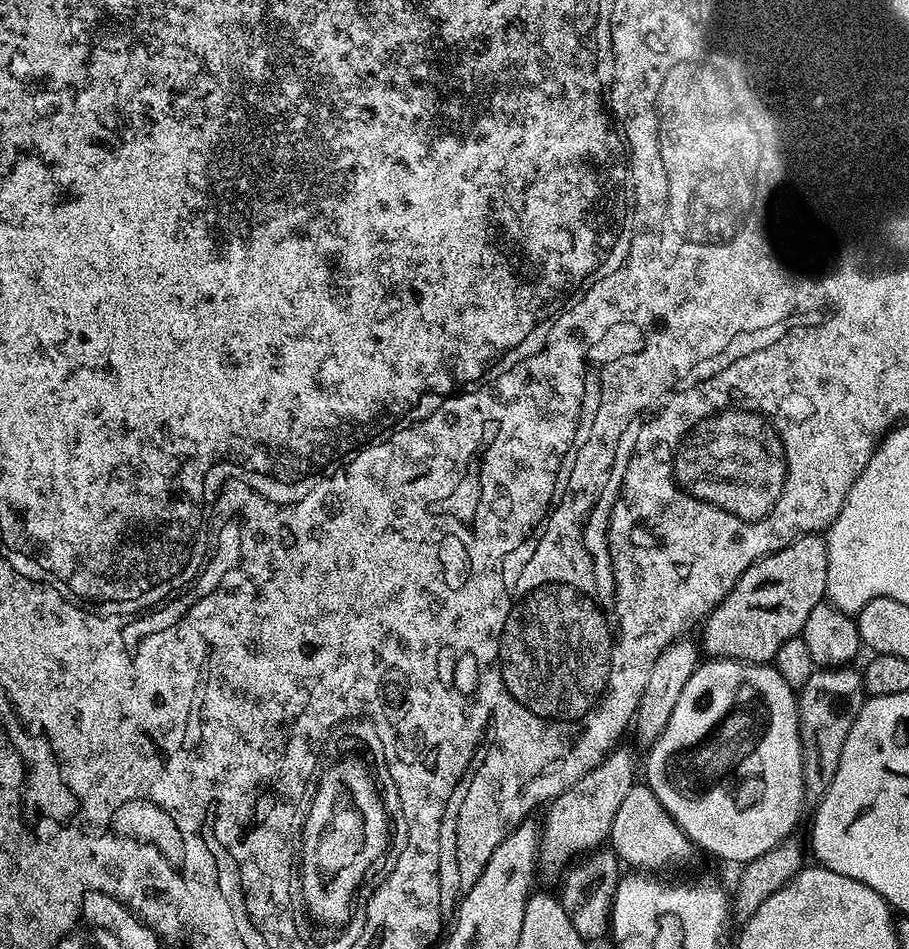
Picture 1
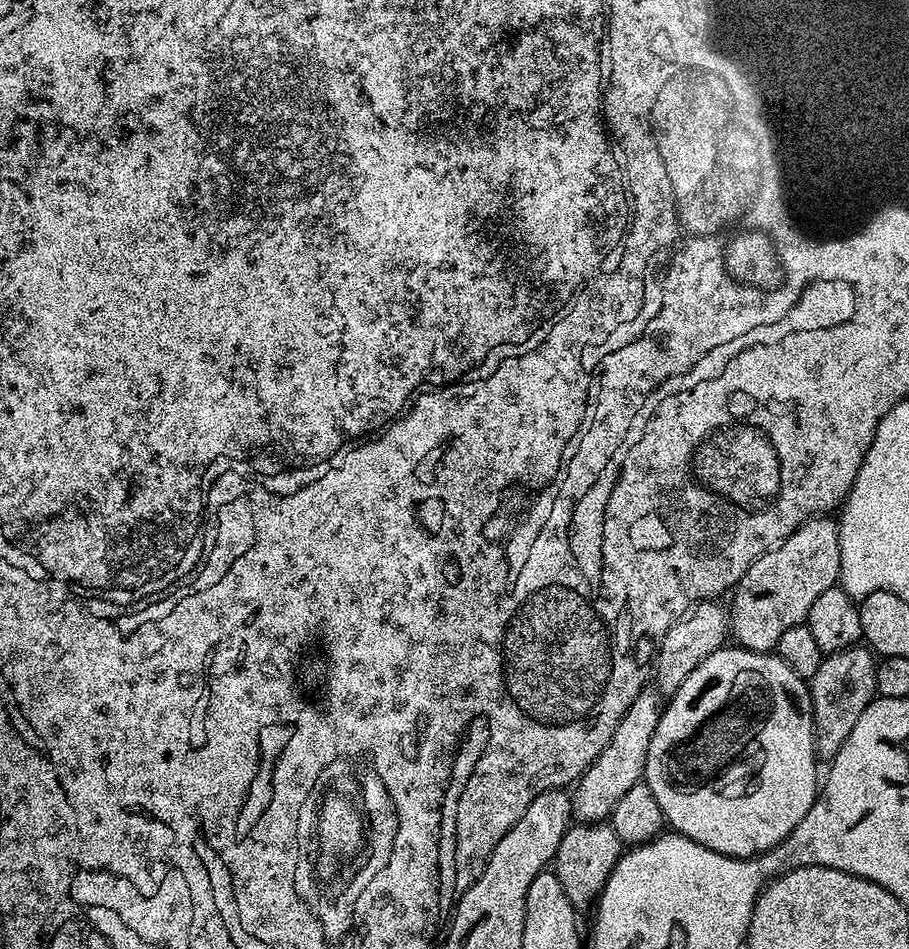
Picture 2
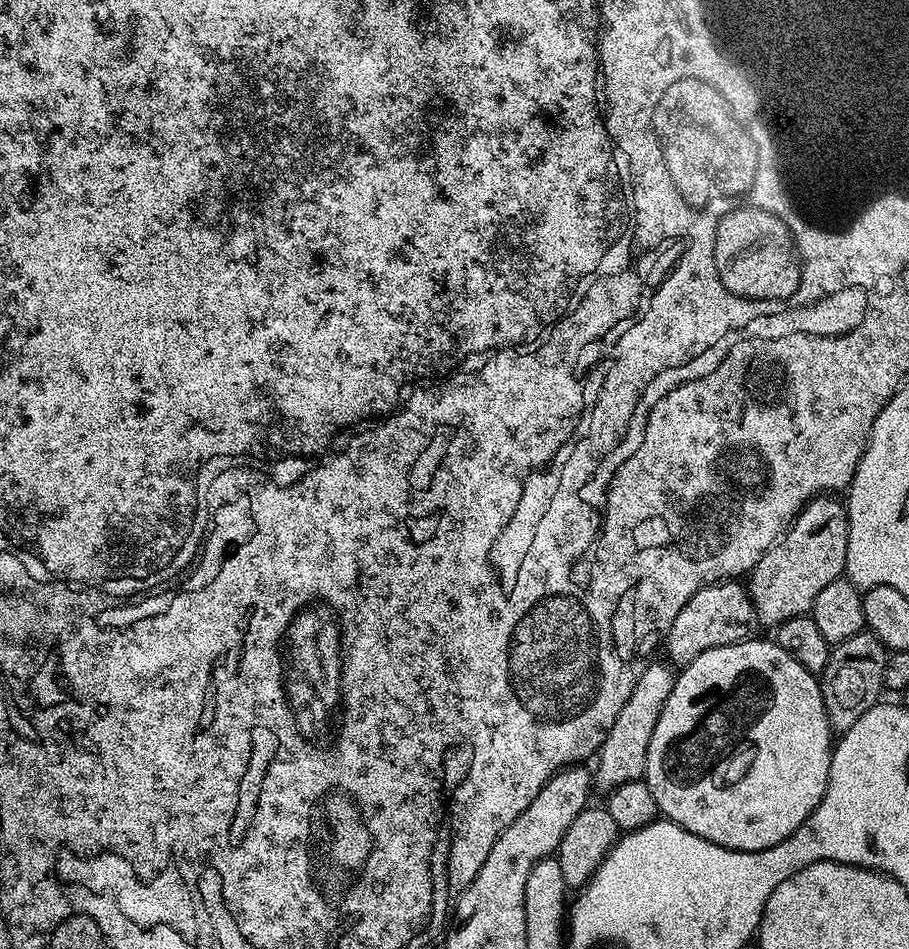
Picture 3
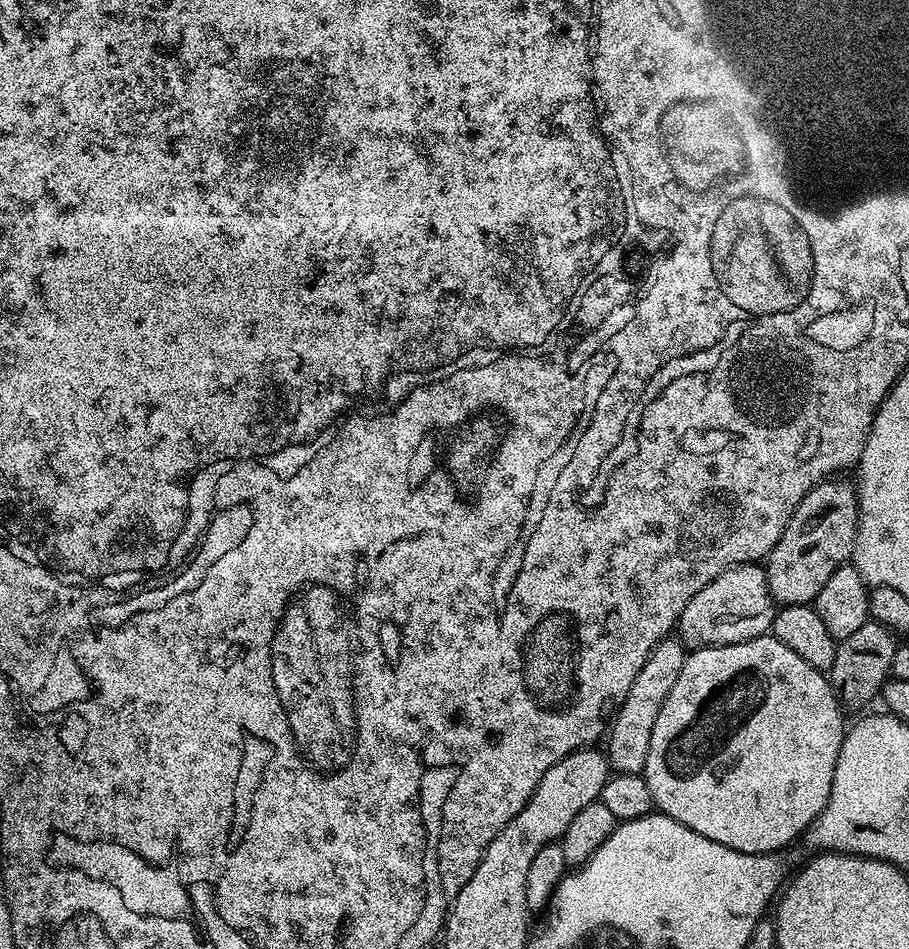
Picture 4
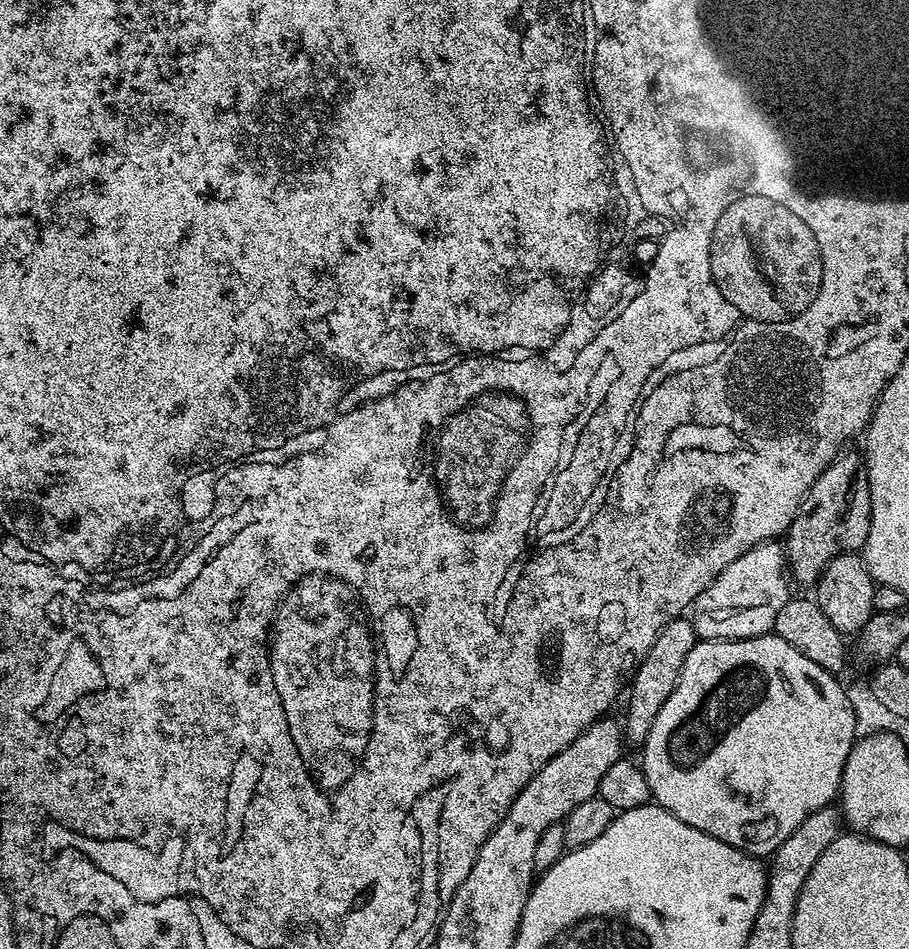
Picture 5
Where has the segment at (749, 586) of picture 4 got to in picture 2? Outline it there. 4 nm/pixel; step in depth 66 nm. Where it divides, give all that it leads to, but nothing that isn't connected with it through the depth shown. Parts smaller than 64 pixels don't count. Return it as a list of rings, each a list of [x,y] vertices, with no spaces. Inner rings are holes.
[[[705,600],[689,608],[688,613],[666,630],[666,634],[660,639],[654,657],[654,688],[661,697],[670,698],[694,674],[694,670],[710,654],[725,647],[730,636],[730,612],[716,600]],[[725,639],[725,640],[724,640]],[[656,668],[656,672],[655,672]],[[656,680],[656,684],[655,684]]]

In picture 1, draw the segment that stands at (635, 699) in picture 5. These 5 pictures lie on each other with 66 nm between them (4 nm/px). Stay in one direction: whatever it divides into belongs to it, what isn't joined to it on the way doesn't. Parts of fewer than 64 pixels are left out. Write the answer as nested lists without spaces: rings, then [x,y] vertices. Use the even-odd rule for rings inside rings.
[[[617,746],[601,764],[594,766],[594,770],[578,778],[578,782],[574,782],[570,790],[551,801],[546,808],[548,813],[544,816],[544,824],[542,823],[539,867],[559,873],[573,858],[599,849],[603,845],[600,843],[603,840],[605,843],[611,837],[614,814],[618,814],[618,806],[622,806],[626,794],[630,794],[637,780],[636,760],[632,757],[631,750]]]

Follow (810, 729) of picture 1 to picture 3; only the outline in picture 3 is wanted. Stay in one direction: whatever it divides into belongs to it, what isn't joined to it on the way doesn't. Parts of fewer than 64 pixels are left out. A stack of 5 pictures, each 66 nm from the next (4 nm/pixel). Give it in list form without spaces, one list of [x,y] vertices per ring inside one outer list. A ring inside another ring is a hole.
[[[867,630],[854,634],[854,638],[846,638],[846,642],[835,645],[829,651],[828,661],[818,679],[833,733],[842,734],[854,726],[854,722],[858,722],[858,718],[862,718],[862,714],[866,714],[866,710],[873,708],[881,699],[880,692],[885,691],[884,663],[889,655],[884,643]]]

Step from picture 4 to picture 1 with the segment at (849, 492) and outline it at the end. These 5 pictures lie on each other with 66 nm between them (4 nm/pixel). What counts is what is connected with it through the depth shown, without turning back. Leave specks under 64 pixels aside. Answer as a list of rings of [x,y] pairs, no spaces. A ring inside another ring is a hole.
[[[820,534],[800,536],[790,546],[755,560],[728,597],[703,621],[703,651],[712,658],[743,660],[745,664],[775,661],[778,646],[801,635],[810,610],[825,599],[827,565],[828,542]]]

